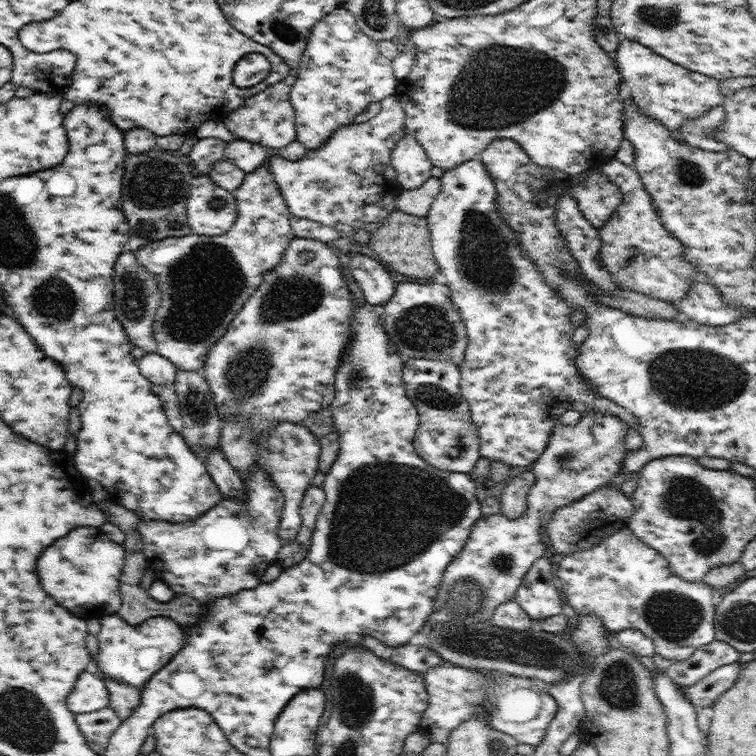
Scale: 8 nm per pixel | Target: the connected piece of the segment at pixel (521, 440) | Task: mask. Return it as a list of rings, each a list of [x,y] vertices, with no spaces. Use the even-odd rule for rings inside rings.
[[[480,157],[445,170],[440,180],[441,194],[428,212],[427,225],[439,271],[445,276],[450,298],[466,325],[468,344],[460,367],[459,385],[478,430],[481,456],[489,461],[506,462],[511,469],[533,465],[546,449],[550,434],[566,410],[580,414],[614,414],[629,428],[639,431],[640,421],[634,414],[601,398],[596,394],[596,388],[592,390],[592,386],[580,376],[580,370],[576,368],[580,346],[572,342],[575,329],[570,322],[574,308],[560,298],[548,282],[544,282],[542,272],[498,212],[495,182]]]

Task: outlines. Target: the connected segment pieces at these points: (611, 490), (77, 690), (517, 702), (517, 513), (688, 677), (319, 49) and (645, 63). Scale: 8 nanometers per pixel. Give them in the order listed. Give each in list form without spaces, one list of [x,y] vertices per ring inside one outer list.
[[[602,486],[554,510],[552,517],[548,517],[545,530],[548,531],[548,540],[550,540],[549,549],[562,557],[590,550],[592,546],[598,546],[604,538],[628,528],[628,518],[632,514],[634,514],[634,505],[631,497],[627,497],[621,488]]]
[[[85,671],[80,674],[66,702],[75,714],[96,712],[109,706],[109,690],[99,675]]]
[[[438,665],[422,675],[428,692],[428,707],[420,715],[420,730],[430,743],[447,744],[450,732],[480,714],[486,716],[486,722],[517,740],[517,744],[529,744],[537,747],[542,743],[548,725],[557,713],[554,697],[538,688],[528,678],[500,673],[486,677],[485,672],[476,668]]]
[[[522,472],[504,486],[501,494],[502,516],[518,519],[527,509],[527,496],[535,482],[532,472]]]
[[[714,639],[702,645],[684,661],[672,661],[664,673],[682,689],[700,683],[713,670],[732,664],[740,657],[740,652],[727,642]]]
[[[337,6],[312,26],[298,78],[289,94],[294,107],[296,139],[306,150],[324,145],[338,127],[354,122],[354,117],[368,105],[395,95],[398,83],[392,61],[380,53],[379,43],[360,32],[348,9]]]
[[[621,39],[616,52],[616,64],[627,96],[636,102],[644,116],[664,124],[676,141],[684,141],[680,128],[686,122],[702,118],[712,106],[722,105],[724,95],[719,80],[673,64],[644,44]]]

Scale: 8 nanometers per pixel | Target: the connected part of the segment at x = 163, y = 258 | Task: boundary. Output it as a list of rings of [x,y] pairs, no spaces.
[[[268,163],[245,173],[240,188],[237,188],[234,194],[237,199],[238,216],[226,234],[205,237],[191,232],[180,238],[170,237],[150,242],[136,252],[140,265],[154,274],[162,293],[159,310],[156,310],[152,324],[157,351],[176,365],[177,370],[200,371],[204,368],[212,346],[224,336],[232,319],[244,306],[248,297],[258,289],[264,273],[280,263],[286,247],[295,237],[291,225],[292,214],[280,193],[278,183],[274,181]]]

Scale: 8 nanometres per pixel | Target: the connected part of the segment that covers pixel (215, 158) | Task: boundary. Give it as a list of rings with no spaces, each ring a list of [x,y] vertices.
[[[219,138],[199,139],[188,154],[196,168],[195,175],[210,175],[214,164],[225,158],[226,146],[227,142]]]

